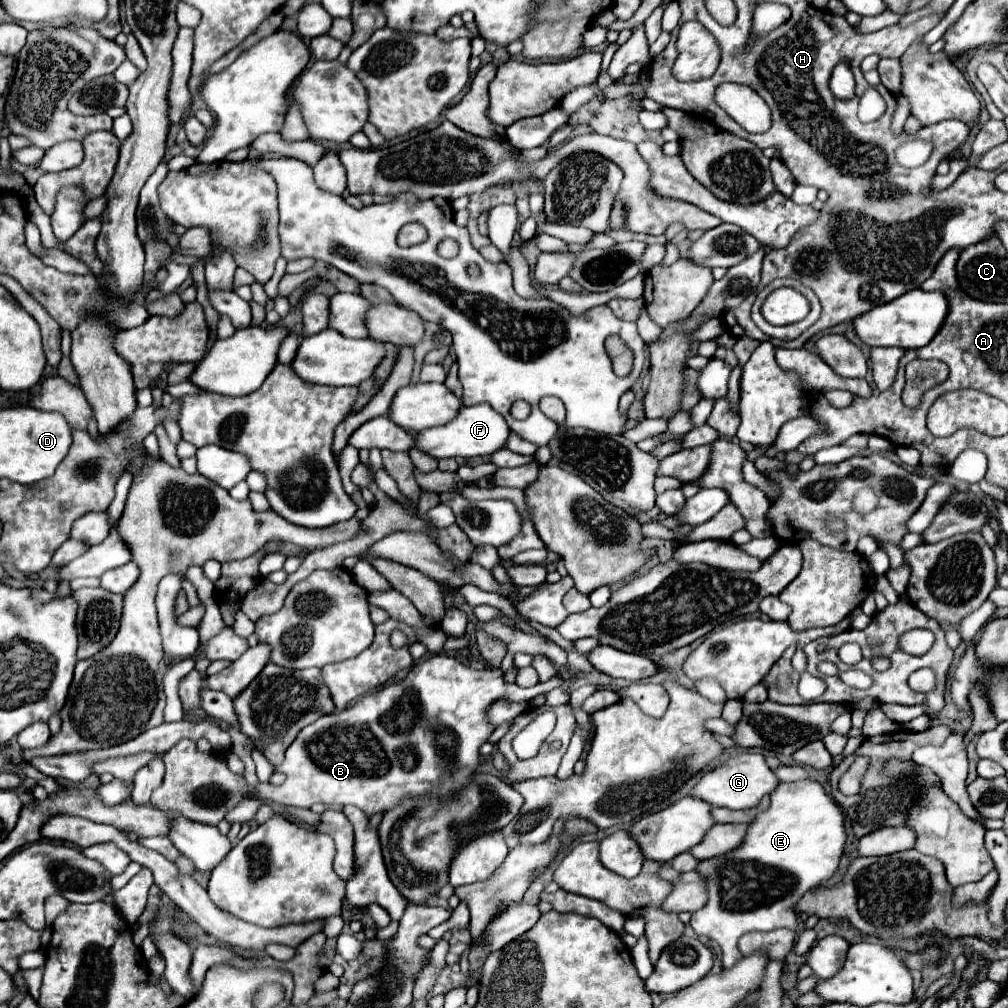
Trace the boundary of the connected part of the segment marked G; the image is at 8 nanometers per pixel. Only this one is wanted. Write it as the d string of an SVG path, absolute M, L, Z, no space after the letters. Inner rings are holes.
M742 753L734 755L716 769L702 775L702 779L690 789L690 797L704 799L714 807L728 807L728 809L750 809L756 807L762 795L768 795L778 785L778 779L764 763L764 757L758 753Z

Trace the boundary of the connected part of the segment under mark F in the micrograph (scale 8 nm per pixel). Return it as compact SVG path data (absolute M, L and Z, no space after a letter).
M478 403L472 407L462 405L456 419L452 419L446 425L430 427L424 431L418 431L414 437L414 447L434 459L448 459L448 457L478 457L478 455L492 455L500 447L504 447L506 439L510 435L510 427L506 425L504 417L496 413L488 403Z

